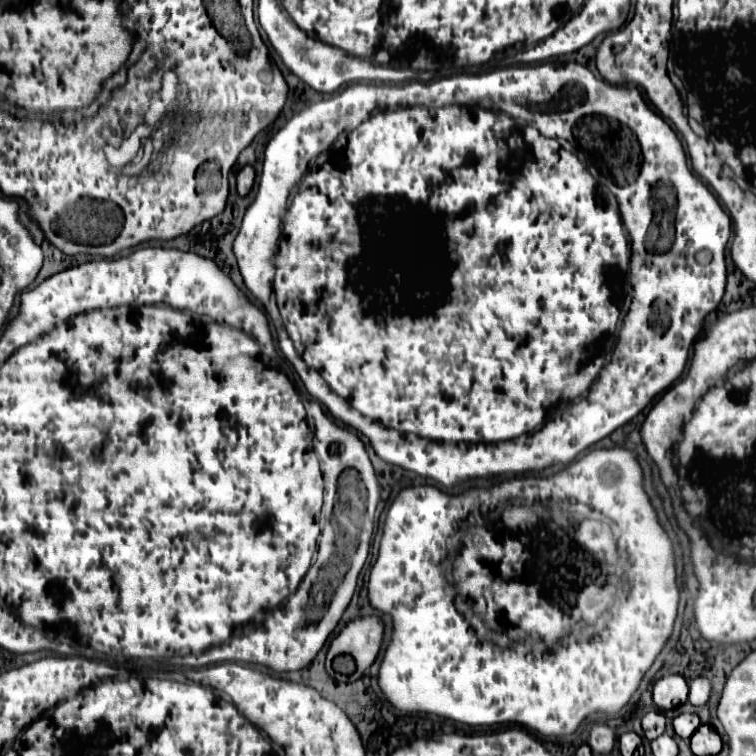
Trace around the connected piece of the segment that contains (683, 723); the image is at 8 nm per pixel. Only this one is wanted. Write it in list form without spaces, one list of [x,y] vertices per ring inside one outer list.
[[[681,714],[673,720],[673,728],[675,728],[675,734],[681,736],[681,738],[689,738],[697,728],[699,728],[699,716],[697,714]]]

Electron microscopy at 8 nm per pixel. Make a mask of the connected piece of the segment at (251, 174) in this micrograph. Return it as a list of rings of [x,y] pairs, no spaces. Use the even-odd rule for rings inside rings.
[[[253,166],[241,168],[241,172],[237,174],[237,192],[239,192],[241,196],[249,194],[249,190],[251,190],[251,186],[253,186],[253,180],[255,180],[255,170],[253,170]]]

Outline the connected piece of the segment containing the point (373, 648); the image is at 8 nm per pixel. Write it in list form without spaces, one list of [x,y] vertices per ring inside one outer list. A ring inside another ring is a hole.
[[[361,616],[353,618],[345,624],[345,628],[331,640],[327,650],[327,672],[339,682],[355,682],[359,680],[365,670],[375,662],[379,648],[383,644],[383,620],[377,616]],[[337,654],[351,654],[357,660],[357,672],[351,676],[341,676],[331,672],[331,660]]]

